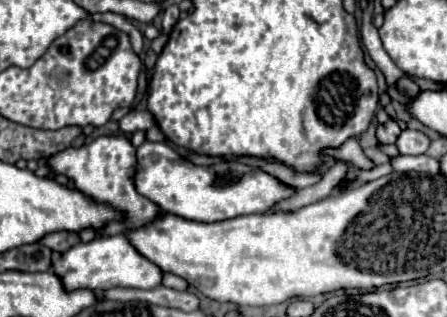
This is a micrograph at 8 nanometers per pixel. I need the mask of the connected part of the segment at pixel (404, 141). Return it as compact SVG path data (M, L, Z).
M405 128L405 130L399 134L395 146L399 148L401 154L417 156L417 154L425 154L425 150L429 148L429 138L427 138L423 132L419 132L419 130L409 130L409 128Z

